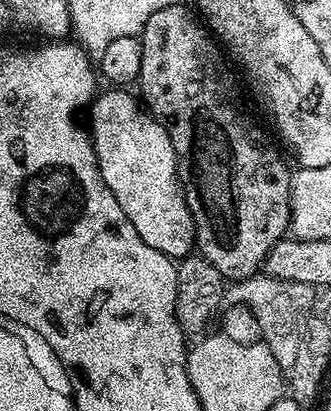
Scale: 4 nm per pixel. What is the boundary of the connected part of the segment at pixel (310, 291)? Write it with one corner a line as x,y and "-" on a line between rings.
258,274
238,280
228,289
229,304
242,304
255,314
259,321
259,330
264,343
275,354
275,362
279,362
282,370
295,366
295,358
299,354
299,342
303,342
305,323
313,305
314,285
303,282
289,282
278,276

